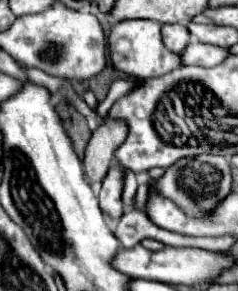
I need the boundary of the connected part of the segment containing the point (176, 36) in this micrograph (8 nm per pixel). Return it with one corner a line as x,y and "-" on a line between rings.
164,25
162,41
170,51
182,53
184,47
190,43
190,31
184,25

